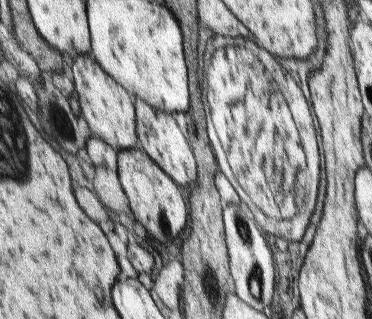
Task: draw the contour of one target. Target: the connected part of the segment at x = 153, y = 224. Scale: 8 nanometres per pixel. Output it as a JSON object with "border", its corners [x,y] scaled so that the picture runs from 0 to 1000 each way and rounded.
{"border":[[[376,458],[352,470],[317,476],[317,545],[349,630],[355,677],[379,702],[392,727],[425,752],[452,784],[468,784],[465,762],[476,740],[492,734],[508,696],[508,652],[492,621],[492,602],[468,558],[449,539],[390,470]]]}

